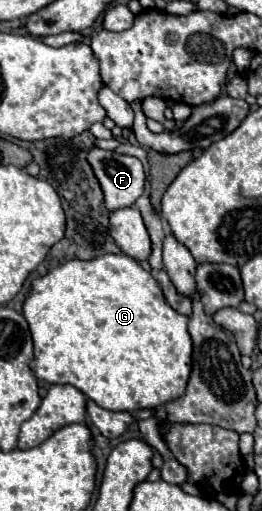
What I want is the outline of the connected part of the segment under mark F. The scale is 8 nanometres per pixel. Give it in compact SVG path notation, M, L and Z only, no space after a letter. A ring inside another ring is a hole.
M94 148L88 154L96 178L104 192L104 204L110 212L132 206L144 192L144 168L142 162L118 152Z

